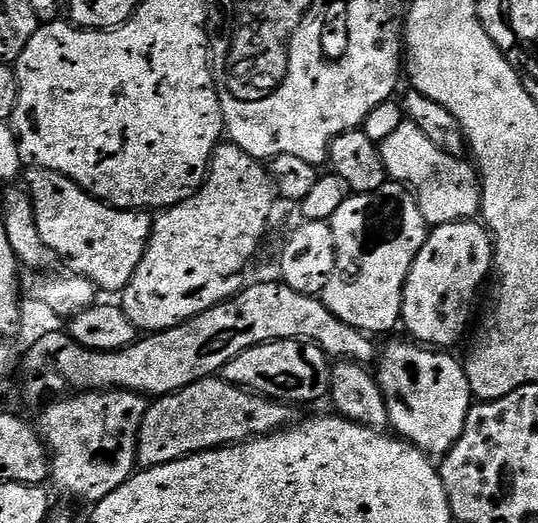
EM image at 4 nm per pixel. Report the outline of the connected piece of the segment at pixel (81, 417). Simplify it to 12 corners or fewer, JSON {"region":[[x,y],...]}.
{"region":[[86,389],[40,435],[52,483],[87,505],[136,470],[147,396]]}

